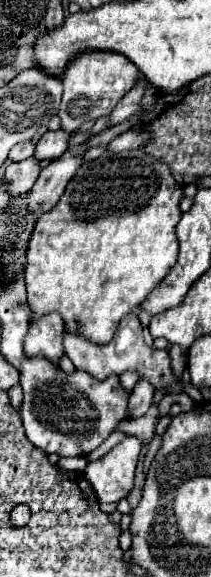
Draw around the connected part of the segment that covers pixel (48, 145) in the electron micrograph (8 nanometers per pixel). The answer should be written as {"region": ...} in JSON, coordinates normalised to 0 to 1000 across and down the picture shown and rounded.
{"region":[[[275,224],[275,227],[218,227],[199,234],[199,241],[180,244],[180,251],[171,251],[171,272],[199,282],[275,276],[322,258],[332,237],[341,237],[341,231],[313,231],[294,224]]]}

